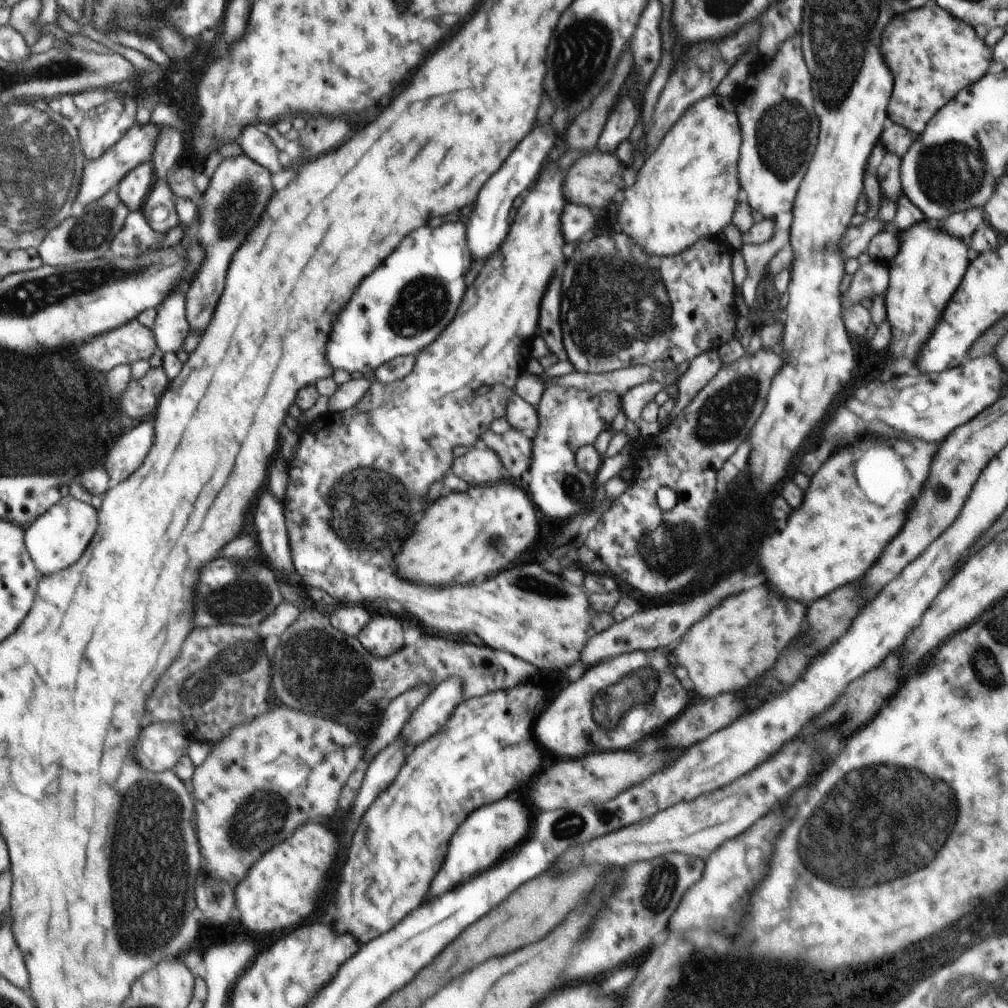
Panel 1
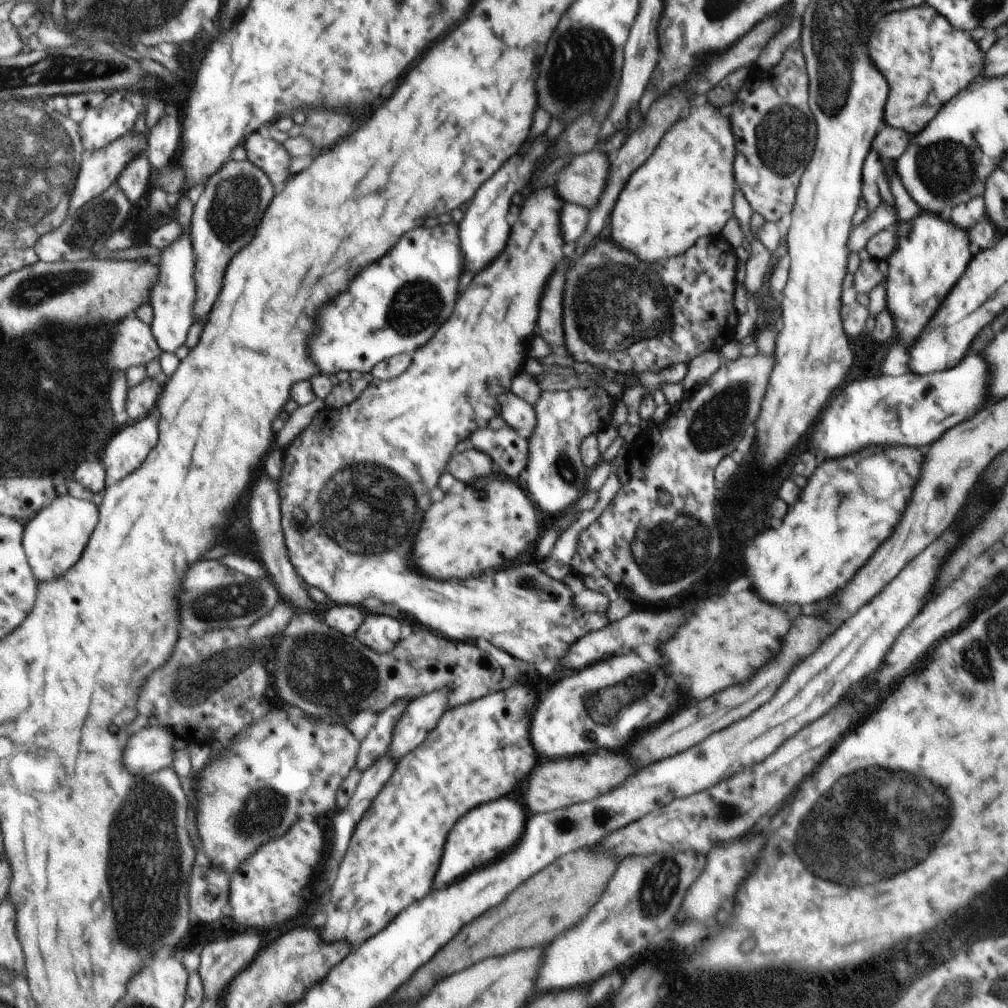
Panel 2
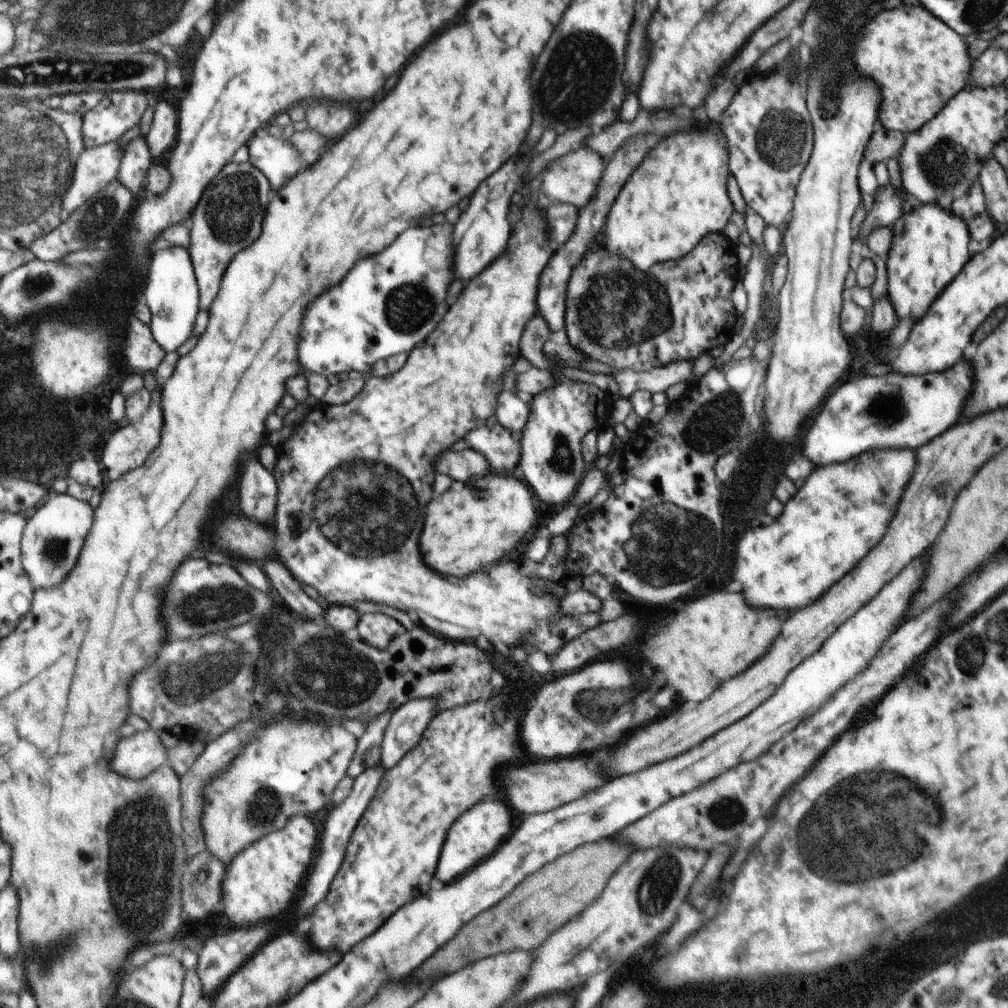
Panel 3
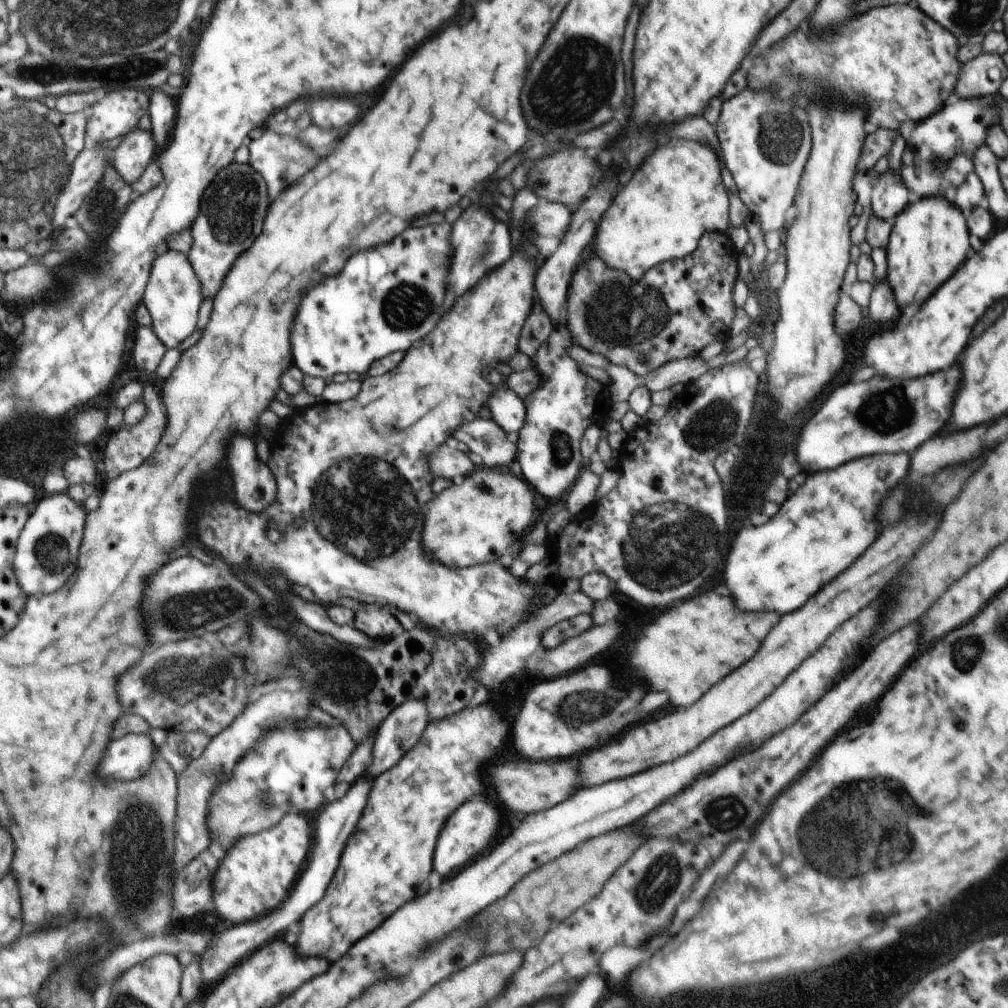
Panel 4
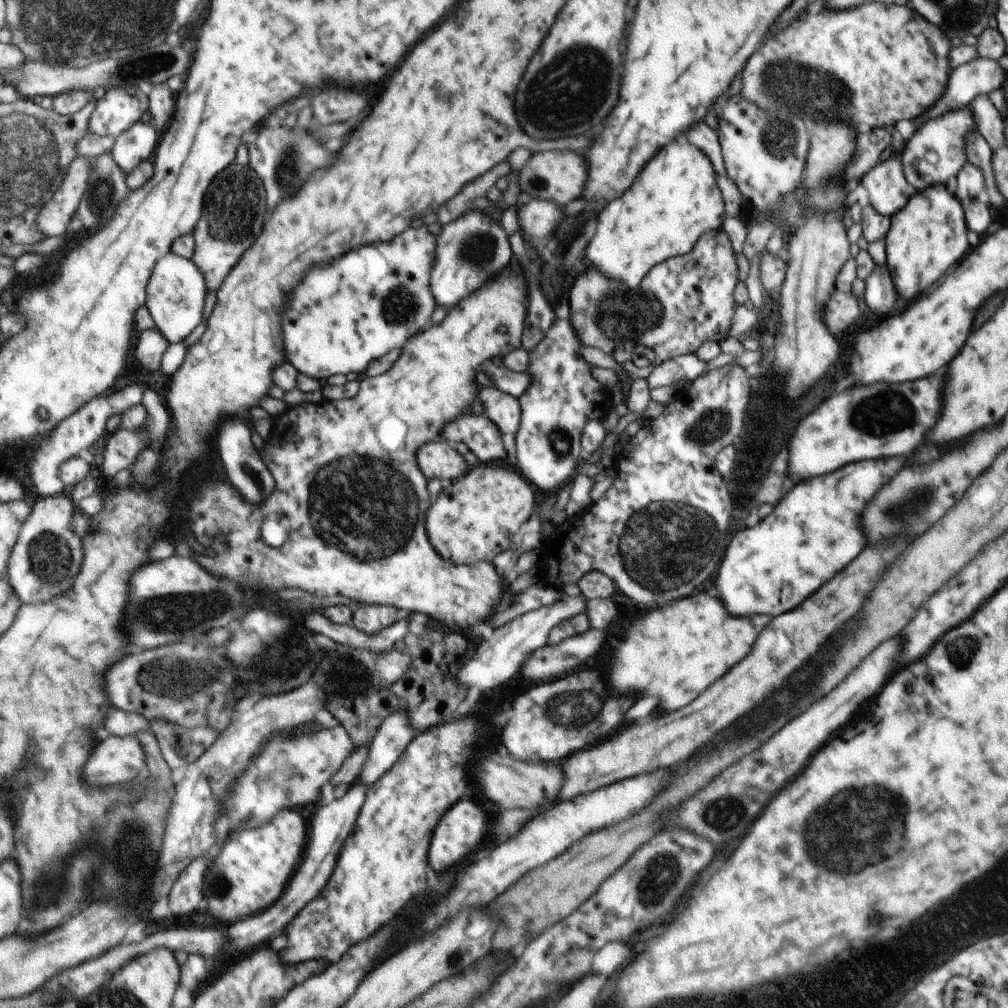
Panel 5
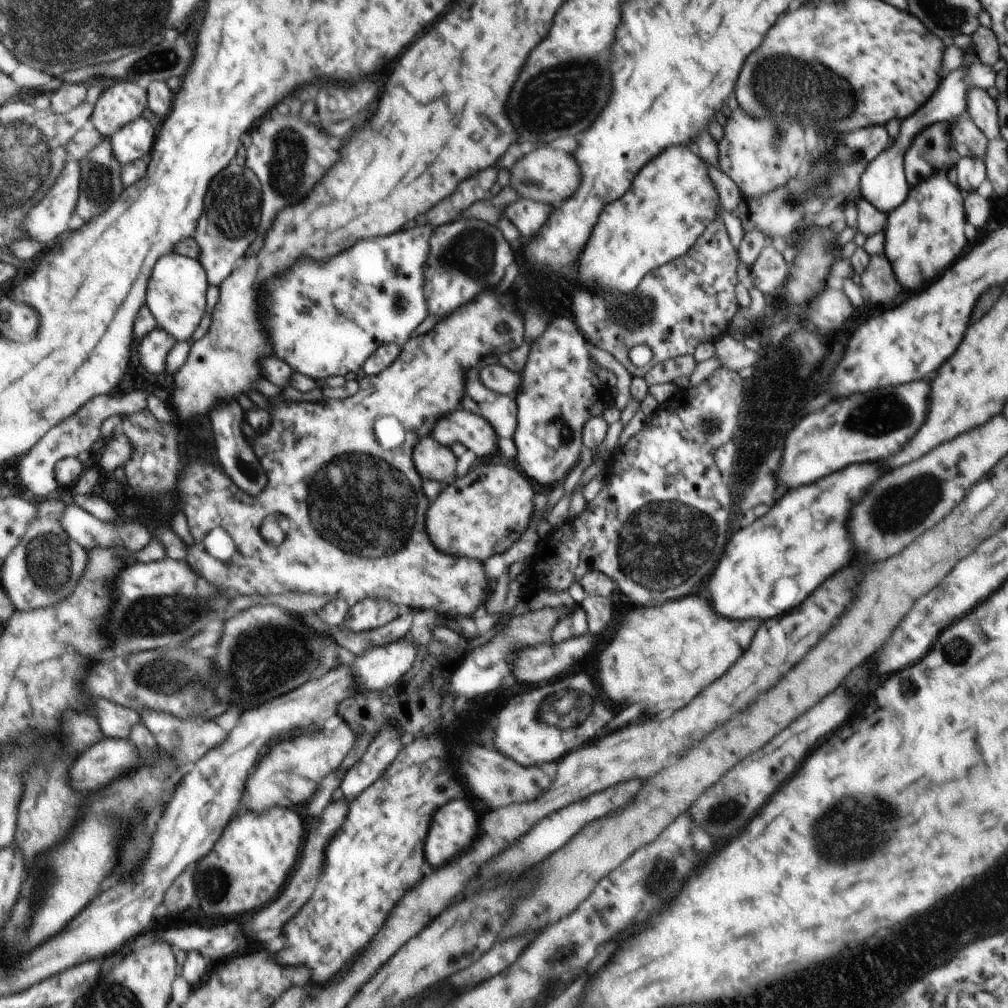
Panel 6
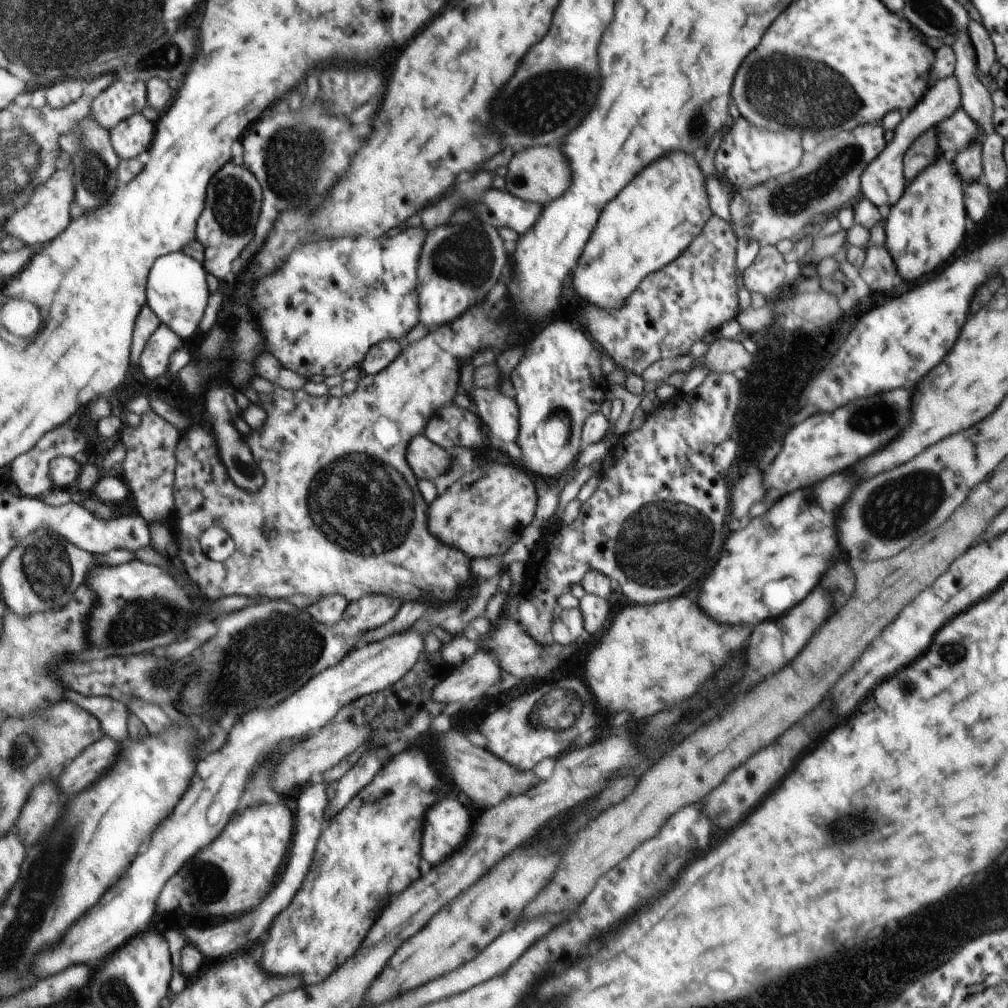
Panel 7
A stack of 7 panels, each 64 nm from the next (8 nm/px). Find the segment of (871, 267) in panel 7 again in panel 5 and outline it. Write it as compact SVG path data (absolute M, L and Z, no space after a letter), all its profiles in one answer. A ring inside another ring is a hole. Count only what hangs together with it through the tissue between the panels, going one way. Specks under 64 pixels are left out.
M875 266L874 271L865 277L863 284L865 284L863 298L865 298L867 308L877 314L887 314L893 308L895 296L897 296L887 268Z

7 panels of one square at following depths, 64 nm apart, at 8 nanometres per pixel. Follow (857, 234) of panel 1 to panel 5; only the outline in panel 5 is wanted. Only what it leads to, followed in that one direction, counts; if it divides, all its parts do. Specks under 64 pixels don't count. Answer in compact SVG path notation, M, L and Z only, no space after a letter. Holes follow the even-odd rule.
M899 152L892 153L885 162L878 162L860 178L861 186L867 190L869 205L881 216L890 218L916 193L903 178L901 168Z

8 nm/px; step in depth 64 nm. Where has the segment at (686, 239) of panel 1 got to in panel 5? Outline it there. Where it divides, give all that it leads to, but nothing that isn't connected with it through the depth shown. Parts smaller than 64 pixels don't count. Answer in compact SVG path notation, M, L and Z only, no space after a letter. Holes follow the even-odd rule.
M683 136L667 144L667 148L639 172L639 180L597 214L595 232L585 248L589 268L603 272L609 280L621 280L627 288L637 288L652 266L687 254L706 231L721 228L725 220L713 176L707 156Z

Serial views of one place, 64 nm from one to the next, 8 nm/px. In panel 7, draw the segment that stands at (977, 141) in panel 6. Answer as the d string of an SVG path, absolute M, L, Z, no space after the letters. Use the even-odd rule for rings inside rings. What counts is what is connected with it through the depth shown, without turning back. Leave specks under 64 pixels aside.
M963 109L953 112L949 118L936 124L934 128L938 130L938 146L941 148L941 153L944 156L949 154L949 160L953 160L963 148L975 142L975 138L984 139L979 138L979 127Z

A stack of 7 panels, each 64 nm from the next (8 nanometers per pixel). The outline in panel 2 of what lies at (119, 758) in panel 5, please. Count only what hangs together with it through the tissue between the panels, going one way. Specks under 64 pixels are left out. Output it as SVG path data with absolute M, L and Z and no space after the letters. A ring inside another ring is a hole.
M146 726L145 730L141 730L139 734L135 734L131 738L131 744L127 744L127 752L123 754L123 764L127 764L127 768L131 768L131 772L139 772L139 776L147 776L153 773L159 773L163 769L168 769L173 766L174 752L177 751L173 748L173 742L177 739L180 738L177 738L177 734L167 726Z

